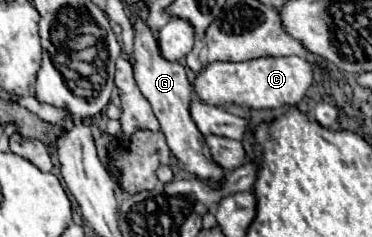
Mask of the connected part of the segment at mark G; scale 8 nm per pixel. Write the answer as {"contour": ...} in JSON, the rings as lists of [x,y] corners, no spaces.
{"contour":[[[141,19],[135,21],[135,81],[141,89],[143,97],[151,103],[155,117],[161,123],[163,135],[167,139],[167,145],[171,153],[179,159],[185,171],[193,173],[197,179],[221,183],[225,179],[225,169],[217,165],[211,157],[211,151],[205,143],[205,137],[197,129],[195,121],[191,119],[191,101],[193,101],[193,87],[187,81],[185,67],[181,63],[169,63],[167,59],[161,59],[161,53],[157,51],[157,37],[149,31],[147,25],[143,25]]]}

